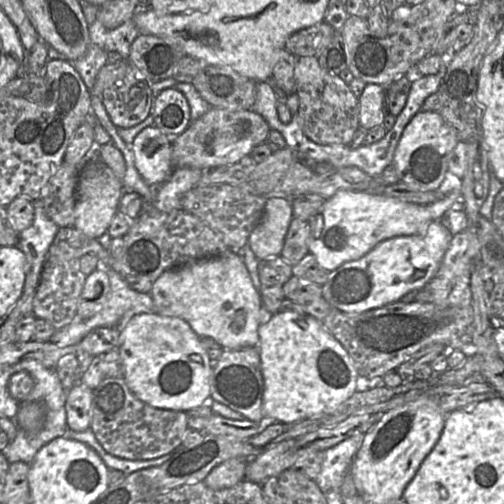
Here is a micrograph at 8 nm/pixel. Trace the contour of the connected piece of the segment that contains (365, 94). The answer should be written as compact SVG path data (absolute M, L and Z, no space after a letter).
M366 83L359 97L360 126L370 130L383 125L386 114L386 88L376 83Z

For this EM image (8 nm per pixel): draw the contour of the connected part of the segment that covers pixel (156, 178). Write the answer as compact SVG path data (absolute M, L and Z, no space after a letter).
M155 125L147 126L134 138L131 145L134 165L147 184L161 183L174 170L172 137L168 137Z

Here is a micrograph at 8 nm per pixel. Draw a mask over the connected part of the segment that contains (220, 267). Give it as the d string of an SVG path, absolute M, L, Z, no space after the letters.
M229 250L220 256L189 261L163 272L150 291L155 312L162 316L179 317L188 322L199 337L210 337L223 349L258 347L261 295L254 287L245 262L237 251Z

